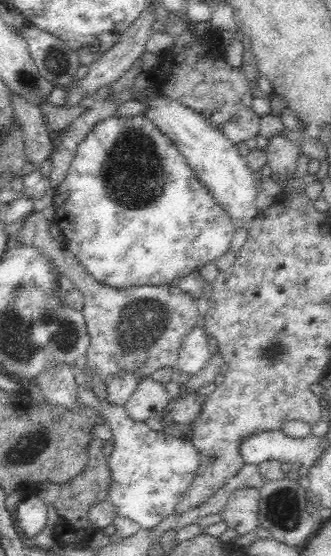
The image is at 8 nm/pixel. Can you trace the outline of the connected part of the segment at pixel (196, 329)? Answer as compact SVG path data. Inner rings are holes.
M201 323L197 324L182 339L176 368L193 376L206 365L211 356L208 345L210 343L204 326Z

